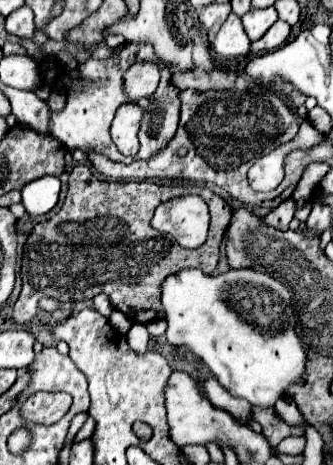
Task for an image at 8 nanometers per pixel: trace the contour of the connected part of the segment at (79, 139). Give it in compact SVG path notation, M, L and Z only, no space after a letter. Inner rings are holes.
M124 43L118 45L116 49L110 49L106 45L100 45L86 63L78 65L78 71L82 75L82 89L76 93L68 93L66 107L58 113L52 113L52 135L56 135L56 139L62 141L72 151L74 149L80 149L84 153L94 151L108 157L110 161L130 163L132 159L126 159L110 141L110 123L114 119L116 109L122 103L130 101L130 97L124 93L122 75L136 61L156 61L152 47Z

